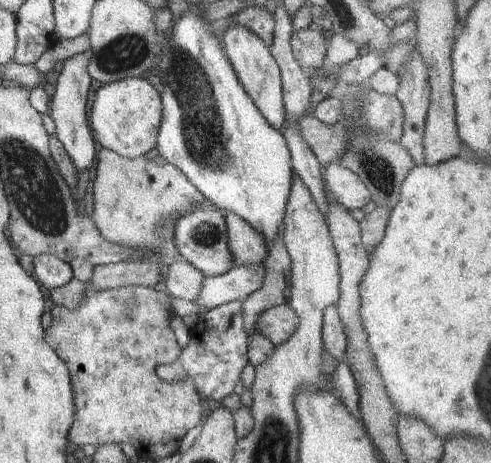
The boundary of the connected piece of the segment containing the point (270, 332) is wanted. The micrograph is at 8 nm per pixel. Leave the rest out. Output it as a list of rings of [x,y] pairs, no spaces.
[[[276,305],[265,310],[255,322],[255,330],[266,336],[274,344],[284,344],[284,341],[296,332],[298,316],[286,305]]]

